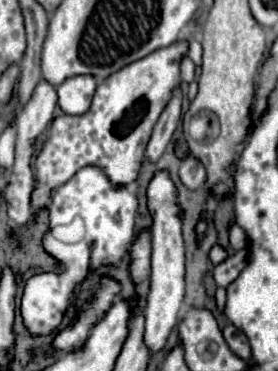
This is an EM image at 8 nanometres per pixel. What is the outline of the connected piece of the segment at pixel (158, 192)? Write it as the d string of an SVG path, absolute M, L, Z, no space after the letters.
M156 171L148 185L148 209L152 213L154 225L152 225L152 273L144 307L144 343L150 353L158 353L164 349L170 331L178 323L178 313L184 299L184 259L186 259L176 189L166 171Z

